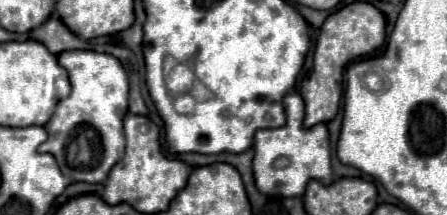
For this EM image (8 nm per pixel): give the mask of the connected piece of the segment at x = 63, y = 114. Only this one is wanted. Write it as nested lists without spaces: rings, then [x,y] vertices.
[[[93,50],[61,52],[57,60],[69,74],[71,94],[57,104],[53,118],[45,124],[49,138],[39,150],[53,154],[61,172],[71,180],[99,184],[125,152],[123,116],[128,112],[127,74],[115,56]]]

